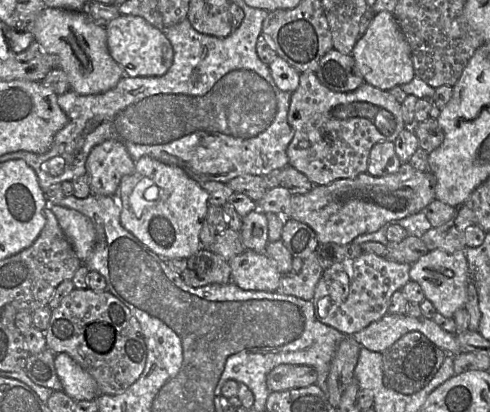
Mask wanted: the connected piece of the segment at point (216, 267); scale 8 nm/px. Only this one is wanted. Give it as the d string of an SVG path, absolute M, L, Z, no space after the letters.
M199 249L186 259L186 268L180 276L194 288L209 284L227 284L232 282L229 262L210 249Z

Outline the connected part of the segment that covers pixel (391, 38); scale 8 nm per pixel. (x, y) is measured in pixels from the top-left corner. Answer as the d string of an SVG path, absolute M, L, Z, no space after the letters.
M380 11L374 15L366 32L358 38L351 56L365 83L381 90L389 91L415 77L409 44L392 12Z

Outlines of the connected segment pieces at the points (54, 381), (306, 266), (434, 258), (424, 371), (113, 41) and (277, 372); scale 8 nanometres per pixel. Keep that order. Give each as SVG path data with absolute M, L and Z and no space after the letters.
M50 349L31 353L24 371L34 383L58 391L63 387L55 369L54 358L55 353Z
M314 252L303 260L298 274L282 276L277 292L303 300L312 300L323 271L324 269L321 267Z
M441 250L428 251L410 266L410 280L418 283L425 294L425 299L432 302L437 312L446 318L453 318L454 313L465 308L467 286L470 282L470 271L465 250L448 253Z
M418 331L409 332L382 352L383 383L398 393L404 395L415 394L434 378L446 356L447 352L439 348L422 333Z
M122 15L104 23L107 46L112 58L121 66L124 76L162 76L173 63L173 47L164 32L141 16Z
M282 364L272 369L266 378L266 386L270 392L279 392L296 388L304 388L315 384L316 370L307 365Z

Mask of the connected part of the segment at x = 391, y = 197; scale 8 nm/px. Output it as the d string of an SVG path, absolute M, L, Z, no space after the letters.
M402 163L399 170L392 174L372 176L364 172L353 178L314 185L305 194L292 195L289 218L311 227L319 243L346 245L360 235L376 232L383 226L396 224L398 220L422 212L434 200L433 176Z

